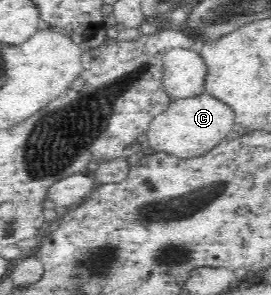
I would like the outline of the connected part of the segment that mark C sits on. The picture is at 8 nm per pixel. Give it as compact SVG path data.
M204 90L200 94L171 98L166 109L160 111L149 123L148 130L142 141L145 151L164 151L180 158L198 156L210 150L218 142L230 137L234 124L234 114L230 106Z

